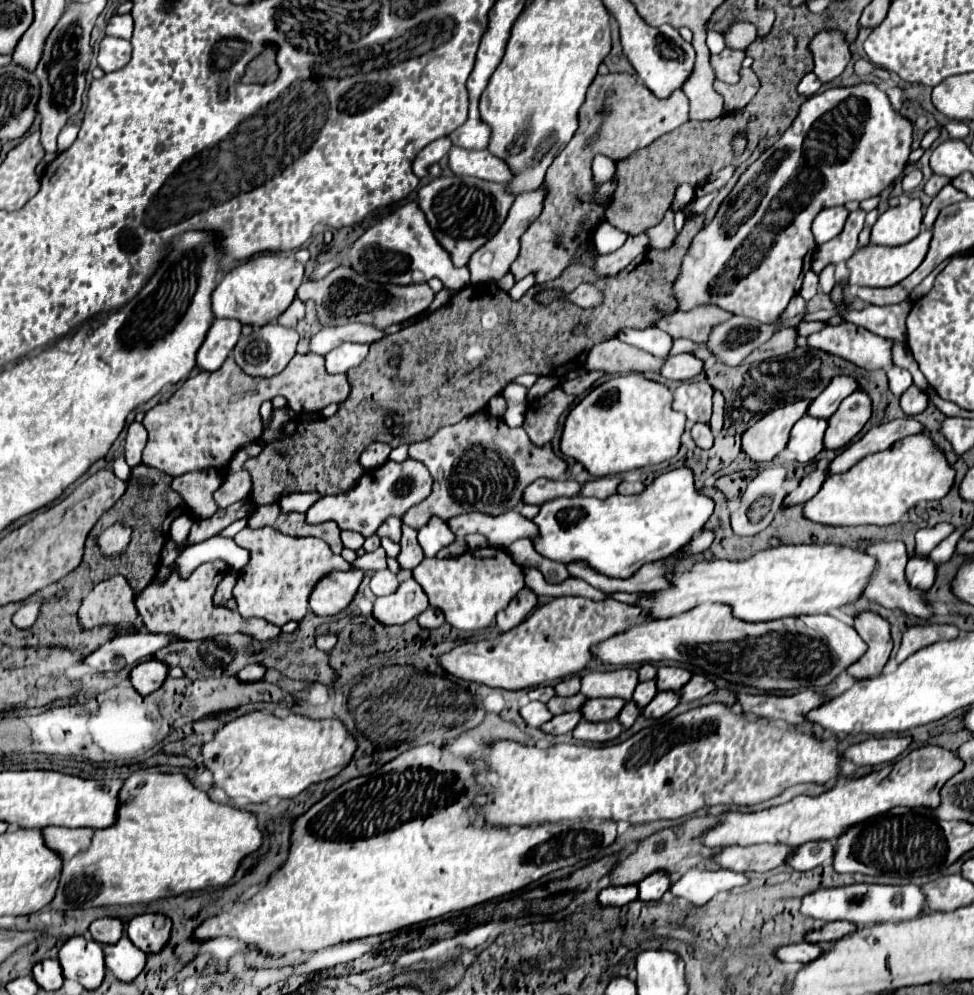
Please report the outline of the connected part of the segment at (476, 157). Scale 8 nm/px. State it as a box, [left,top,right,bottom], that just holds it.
[449,147,513,183]

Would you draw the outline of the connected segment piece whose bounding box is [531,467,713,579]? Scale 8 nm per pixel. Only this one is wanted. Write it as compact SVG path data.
M681 467L657 477L655 483L645 487L641 495L615 493L613 497L607 499L579 495L579 497L557 497L541 503L539 513L533 517L533 523L539 527L539 535L533 537L531 543L535 551L545 559L565 563L565 565L581 561L601 575L627 579L643 563L665 559L677 549L681 549L683 545L687 545L701 531L705 521L711 517L711 513L713 513L713 501L709 497L703 497L699 491L695 491L691 469Z

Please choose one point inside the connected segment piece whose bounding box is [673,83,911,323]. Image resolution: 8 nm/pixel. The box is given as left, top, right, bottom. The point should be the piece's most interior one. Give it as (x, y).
(749, 259)

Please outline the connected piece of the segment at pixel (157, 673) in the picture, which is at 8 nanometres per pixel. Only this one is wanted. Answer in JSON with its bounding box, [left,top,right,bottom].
[129,661,167,695]

